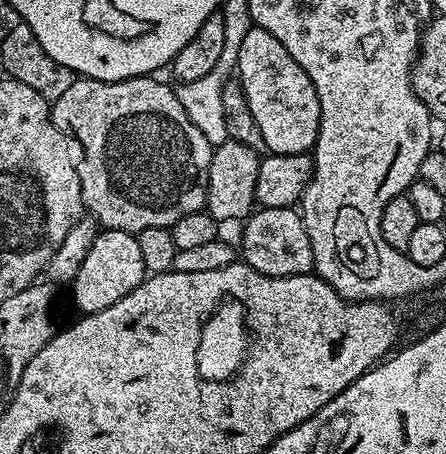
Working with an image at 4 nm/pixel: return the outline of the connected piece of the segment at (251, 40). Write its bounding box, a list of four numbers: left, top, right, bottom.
[235,27,320,155]

